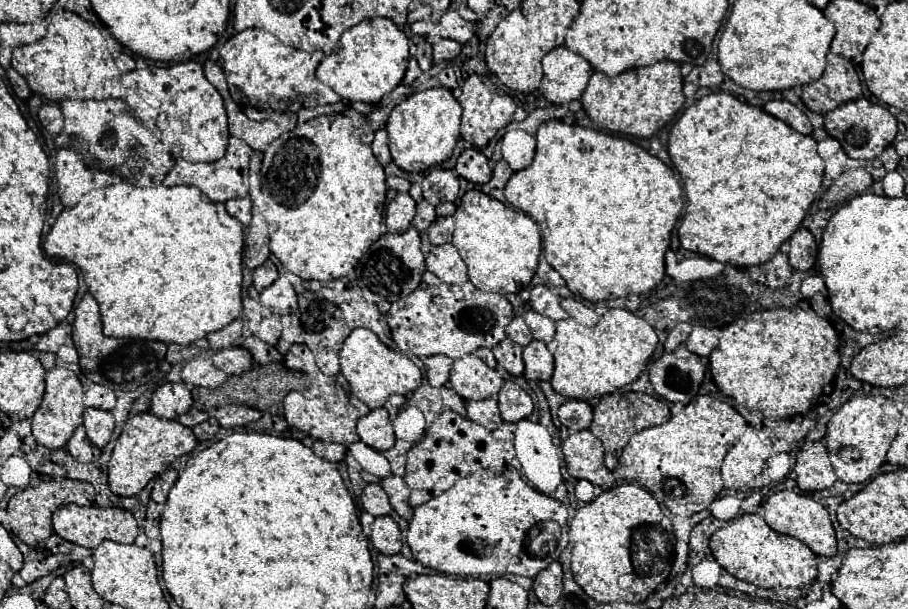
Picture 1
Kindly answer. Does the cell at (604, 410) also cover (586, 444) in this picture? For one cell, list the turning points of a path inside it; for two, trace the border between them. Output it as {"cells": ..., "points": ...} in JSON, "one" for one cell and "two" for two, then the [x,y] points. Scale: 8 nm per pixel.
{"cells":"two","points":[[589,428],[591,433],[603,444],[604,464],[613,471]]}

